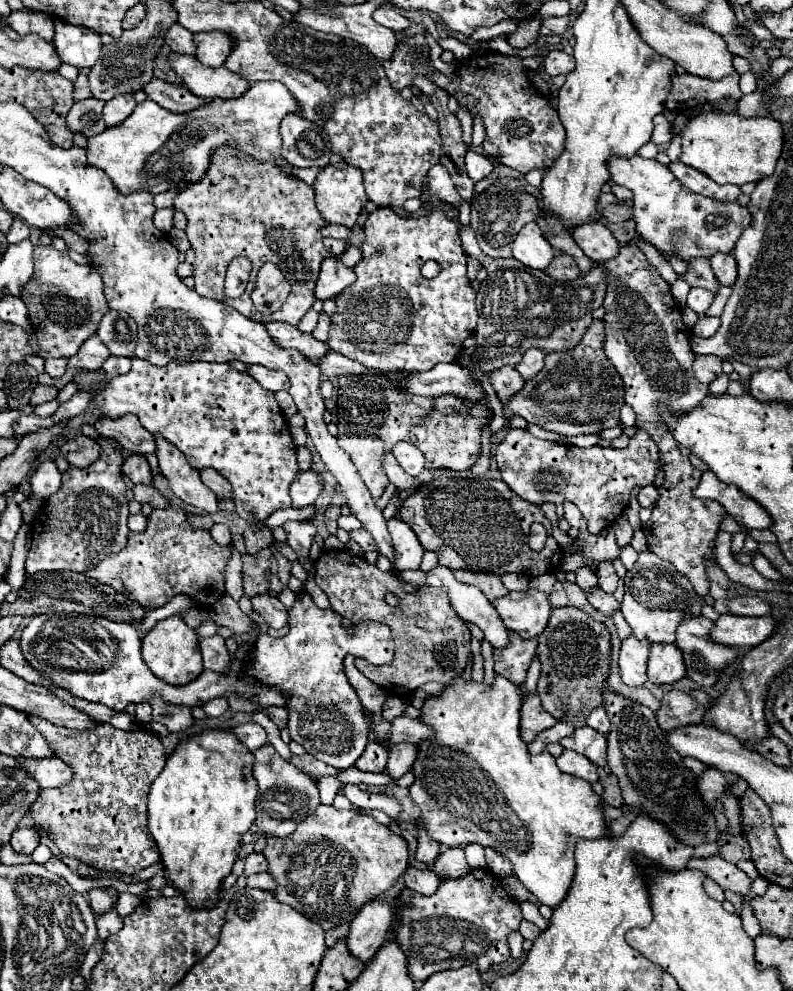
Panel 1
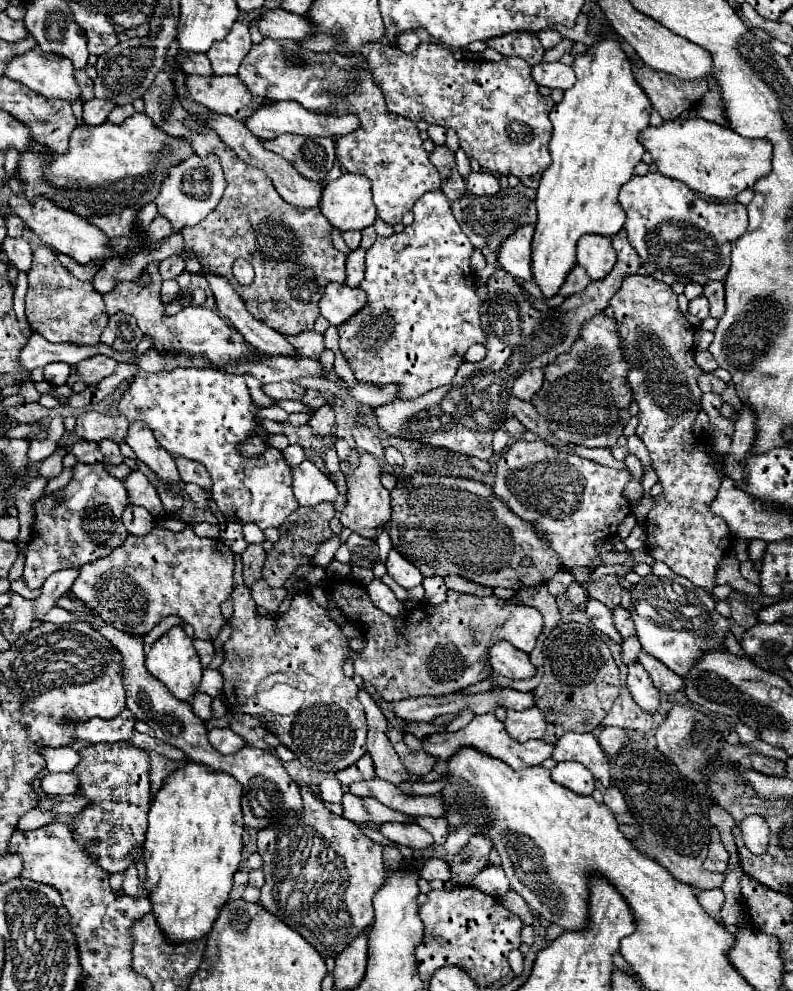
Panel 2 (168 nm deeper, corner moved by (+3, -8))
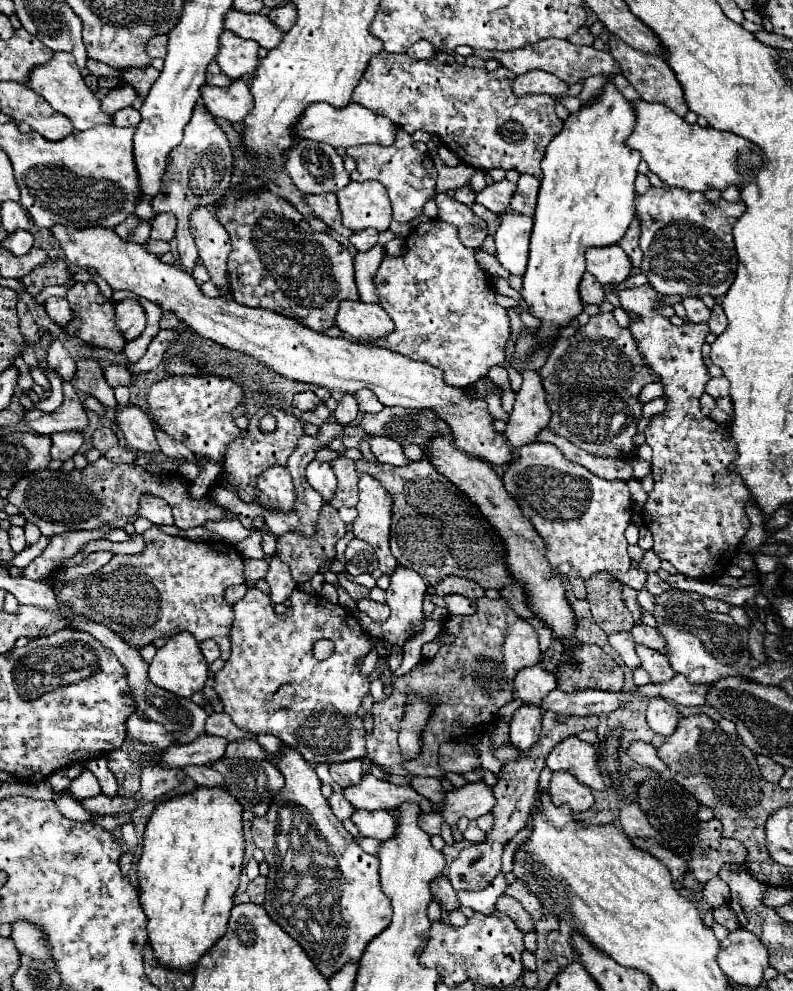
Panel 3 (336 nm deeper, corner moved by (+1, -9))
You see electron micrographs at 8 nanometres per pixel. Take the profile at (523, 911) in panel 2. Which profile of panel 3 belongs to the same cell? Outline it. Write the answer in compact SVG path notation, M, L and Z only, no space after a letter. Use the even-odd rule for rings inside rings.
M502 895L502 897L498 899L496 909L498 909L500 913L508 915L508 917L518 925L520 931L526 933L526 931L532 931L532 929L534 929L534 923L532 923L530 915L522 909L522 905L520 905L516 899L512 899L512 897L508 897L508 895Z

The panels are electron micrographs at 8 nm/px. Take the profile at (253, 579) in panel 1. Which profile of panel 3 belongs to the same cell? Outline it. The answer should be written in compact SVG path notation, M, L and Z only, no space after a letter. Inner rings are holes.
M324 503L320 513L318 513L314 535L306 537L306 535L294 533L294 531L280 535L278 541L276 541L276 555L278 555L280 561L284 561L290 567L290 573L292 573L296 583L306 583L308 579L312 579L318 573L318 569L324 561L336 559L336 543L338 543L340 537L344 537L344 533L346 533L346 525L340 519L338 509L332 507L330 503Z

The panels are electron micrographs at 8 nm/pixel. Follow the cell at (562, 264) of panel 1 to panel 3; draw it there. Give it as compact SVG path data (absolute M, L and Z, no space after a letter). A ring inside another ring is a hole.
M584 273L582 281L580 281L580 297L582 297L582 303L588 305L588 303L602 303L604 299L604 289L602 285L590 275L590 273Z

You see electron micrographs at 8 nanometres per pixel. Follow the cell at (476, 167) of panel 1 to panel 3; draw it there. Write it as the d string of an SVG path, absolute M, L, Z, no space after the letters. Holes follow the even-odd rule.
M504 179L498 183L490 183L482 191L478 191L476 201L494 213L504 213L510 205L510 197L514 191L516 191L516 183Z

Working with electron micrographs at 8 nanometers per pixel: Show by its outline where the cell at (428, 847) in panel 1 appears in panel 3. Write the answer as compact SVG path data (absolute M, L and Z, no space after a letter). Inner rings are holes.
M438 875L434 881L432 881L432 893L440 899L440 903L446 905L446 911L452 911L458 907L458 899L456 899L456 891L452 887L452 883L448 883L448 877L446 875Z

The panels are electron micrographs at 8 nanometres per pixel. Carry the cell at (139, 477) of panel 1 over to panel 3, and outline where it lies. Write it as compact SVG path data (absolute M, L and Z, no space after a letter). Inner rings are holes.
M142 495L138 515L146 517L154 525L174 525L168 503L164 503L164 499L154 497L154 495Z

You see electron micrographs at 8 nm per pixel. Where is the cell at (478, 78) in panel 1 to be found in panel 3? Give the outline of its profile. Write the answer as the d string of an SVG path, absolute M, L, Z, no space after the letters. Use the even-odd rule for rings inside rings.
M380 51L374 55L352 93L352 103L388 117L406 133L426 131L440 137L466 165L490 171L494 167L516 169L542 179L540 163L546 145L562 129L550 95L514 95L512 75L506 67L488 71L460 65L452 53L436 53L432 59L412 61L410 57Z

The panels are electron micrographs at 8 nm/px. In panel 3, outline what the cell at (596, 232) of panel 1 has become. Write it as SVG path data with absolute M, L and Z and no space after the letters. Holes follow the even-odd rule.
M618 245L588 247L586 271L590 271L602 285L622 283L624 279L628 279L632 265L628 255Z

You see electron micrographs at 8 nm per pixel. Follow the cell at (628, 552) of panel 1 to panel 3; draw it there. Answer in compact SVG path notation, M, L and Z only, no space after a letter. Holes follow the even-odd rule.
M650 573L648 575L648 579L646 579L646 587L644 587L646 591L650 591L652 595L658 595L658 593L662 593L662 591L666 591L666 589L670 589L670 585L666 585L662 579L658 579L658 575L656 573Z

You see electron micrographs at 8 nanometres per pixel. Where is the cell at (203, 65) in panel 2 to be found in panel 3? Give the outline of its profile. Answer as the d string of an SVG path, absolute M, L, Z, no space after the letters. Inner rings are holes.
M212 61L212 63L208 65L208 71L206 71L206 83L208 83L208 85L218 85L218 87L228 87L228 83L232 83L232 79L226 77L226 75L220 71L220 67L218 67L216 61Z

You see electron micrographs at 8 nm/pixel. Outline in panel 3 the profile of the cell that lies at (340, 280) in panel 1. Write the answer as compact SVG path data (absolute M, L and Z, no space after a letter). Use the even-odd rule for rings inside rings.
M344 301L336 313L336 327L354 339L378 339L394 329L392 319L380 305Z

